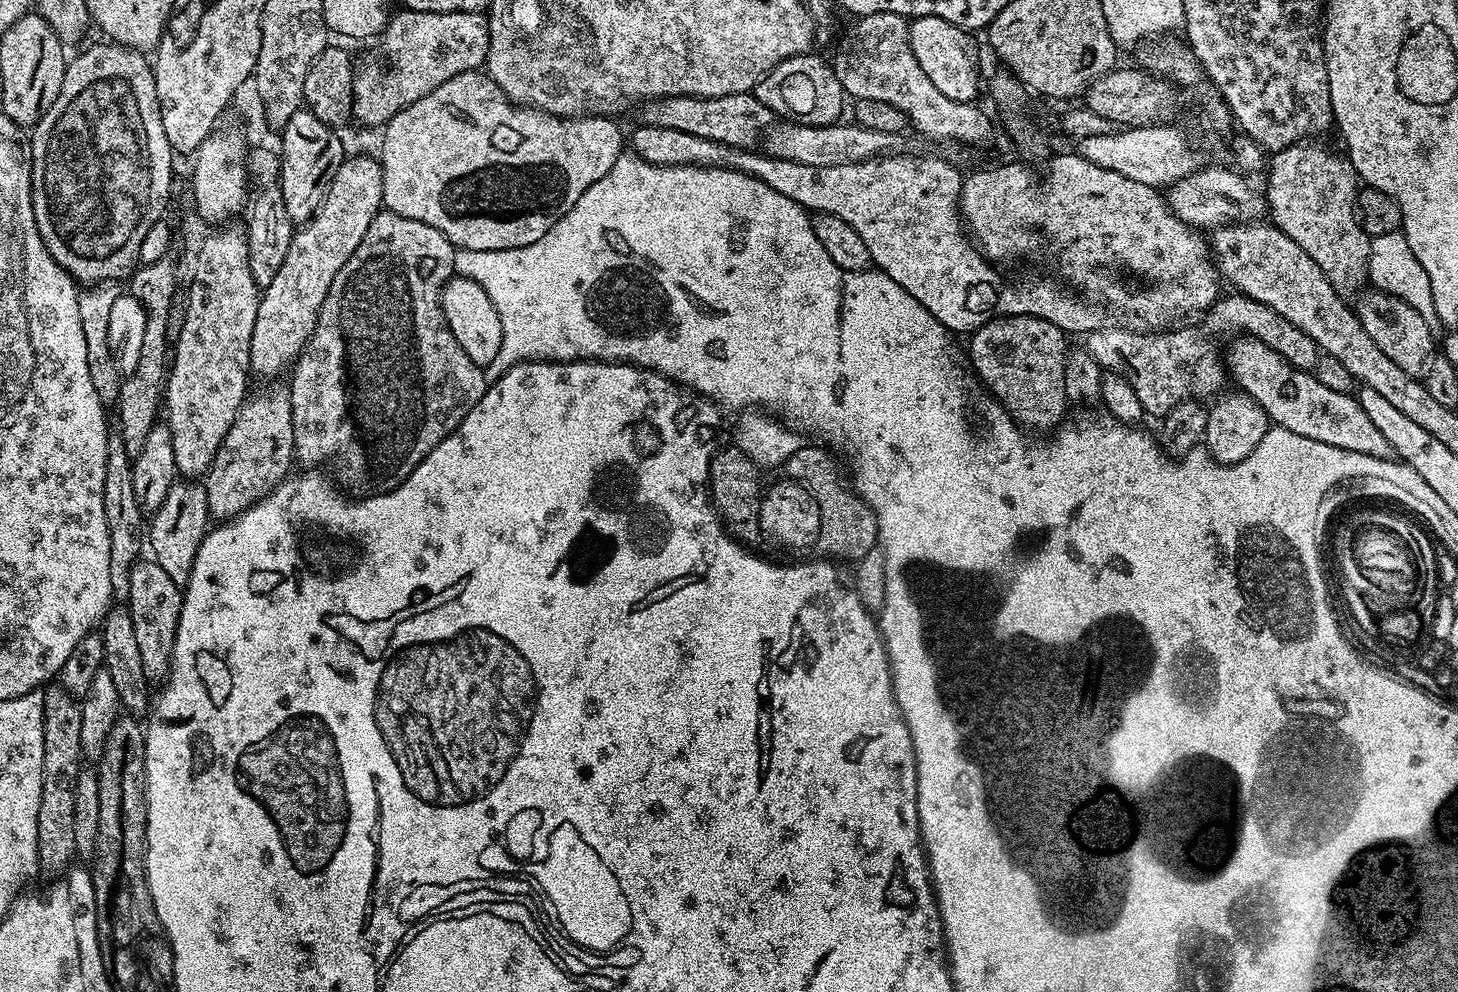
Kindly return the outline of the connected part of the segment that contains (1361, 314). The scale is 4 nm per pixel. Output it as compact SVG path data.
M1364 290L1355 301L1354 311L1362 322L1362 330L1370 334L1370 339L1376 343L1378 350L1382 350L1382 354L1386 354L1386 358L1390 358L1394 366L1406 370L1406 374L1411 376L1423 377L1438 344L1437 341L1436 344L1432 341L1433 325L1428 324L1426 318L1422 318L1415 303L1407 304L1402 302L1402 298L1394 298L1385 292Z

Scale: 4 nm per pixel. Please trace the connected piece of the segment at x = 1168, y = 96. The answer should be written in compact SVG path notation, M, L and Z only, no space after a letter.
M1120 66L1107 75L1098 77L1083 93L1083 107L1089 108L1101 118L1108 119L1114 126L1154 128L1171 125L1174 121L1172 119L1180 112L1181 93L1169 81L1157 78L1147 71L1139 71Z

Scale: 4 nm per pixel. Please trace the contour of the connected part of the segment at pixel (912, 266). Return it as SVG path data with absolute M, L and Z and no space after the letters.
M649 124L637 129L630 136L630 148L646 162L658 166L697 164L700 168L729 168L750 174L766 182L770 190L786 194L786 198L798 202L809 213L825 212L842 218L842 222L850 222L858 238L862 238L866 250L870 250L872 264L894 278L894 282L898 282L906 294L918 298L918 302L926 306L926 310L930 310L930 314L934 314L934 318L938 318L938 322L942 322L942 326L953 334L971 334L987 320L994 320L997 316L1040 316L1059 326L1066 334L1087 334L1105 327L1103 307L1095 308L1080 298L1075 304L1068 304L1068 294L1062 294L1052 284L1004 284L1003 278L992 269L995 267L985 259L981 249L970 243L962 227L960 191L964 185L964 176L950 161L940 156L881 154L875 160L854 162L850 166L802 166L802 162L786 162L756 150L731 148L706 138L694 138L694 134L682 134L682 130L666 130Z

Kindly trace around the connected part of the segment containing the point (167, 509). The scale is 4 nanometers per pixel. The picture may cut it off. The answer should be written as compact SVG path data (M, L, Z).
M188 478L181 479L170 486L170 492L166 494L162 506L158 506L158 510L151 513L147 521L146 544L150 549L151 559L156 560L158 566L162 566L162 570L166 570L166 574L170 574L176 584L183 586L190 578L198 546L209 531L208 499L203 483L193 482Z

